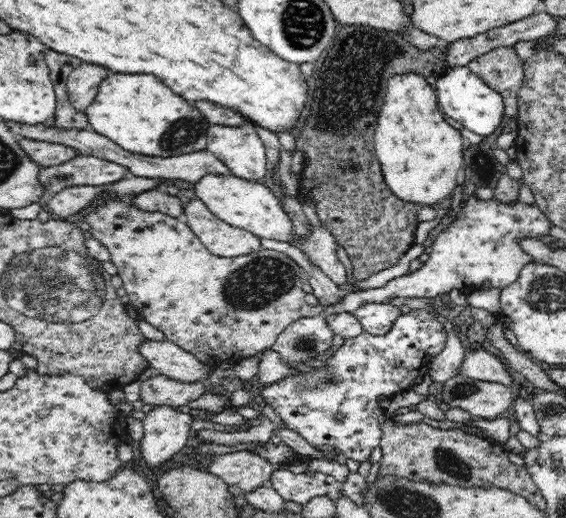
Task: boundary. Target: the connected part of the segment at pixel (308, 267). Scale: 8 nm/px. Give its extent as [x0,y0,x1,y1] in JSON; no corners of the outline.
[259,237,343,306]

